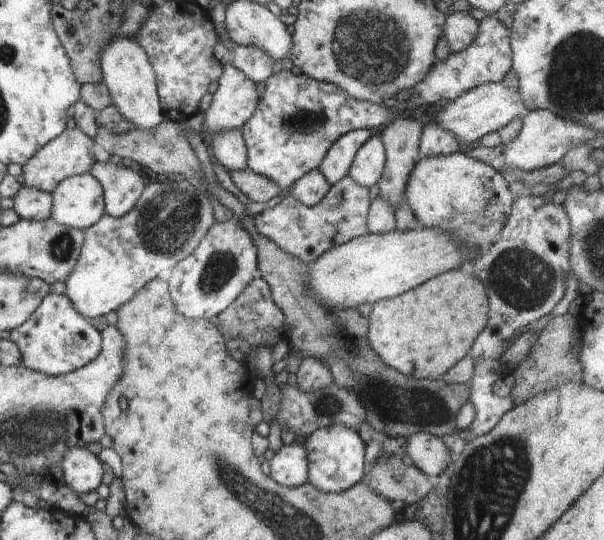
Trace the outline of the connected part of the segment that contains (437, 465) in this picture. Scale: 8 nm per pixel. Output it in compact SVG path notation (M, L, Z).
M419 433L408 439L408 459L411 464L436 479L454 460L453 453L438 436Z

